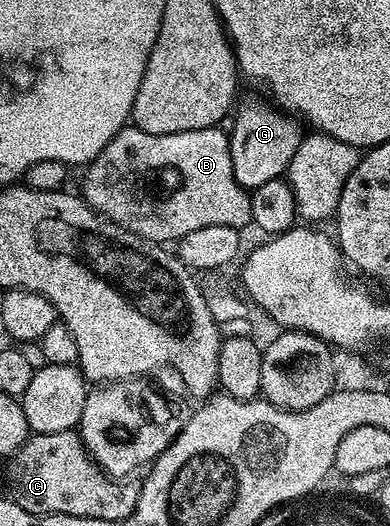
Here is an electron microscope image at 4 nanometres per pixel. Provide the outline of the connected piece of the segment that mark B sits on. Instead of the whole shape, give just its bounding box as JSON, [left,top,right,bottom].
[83,126,252,242]

